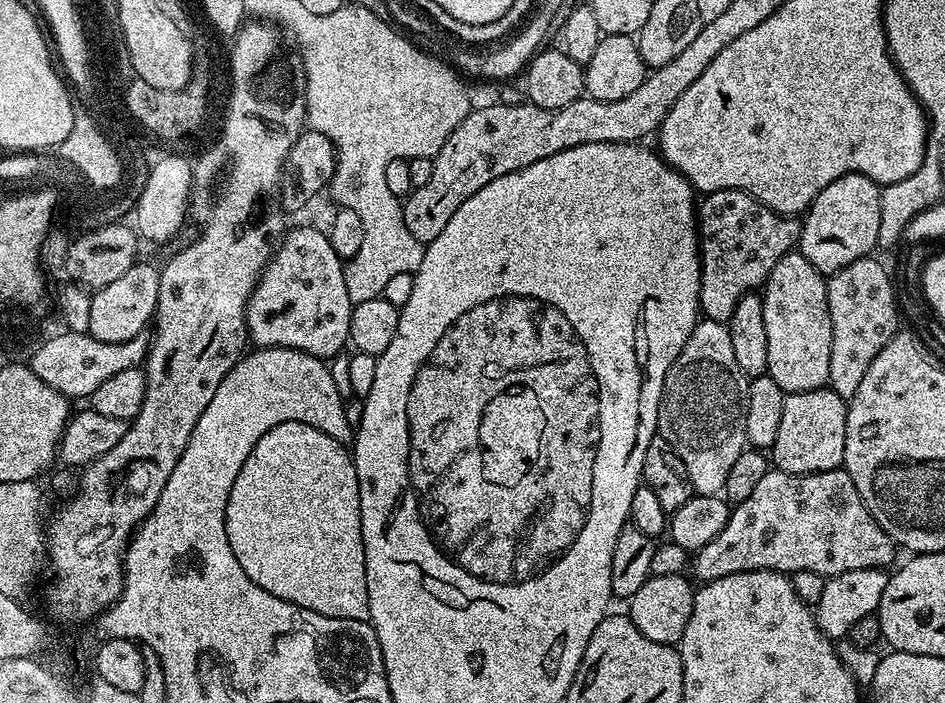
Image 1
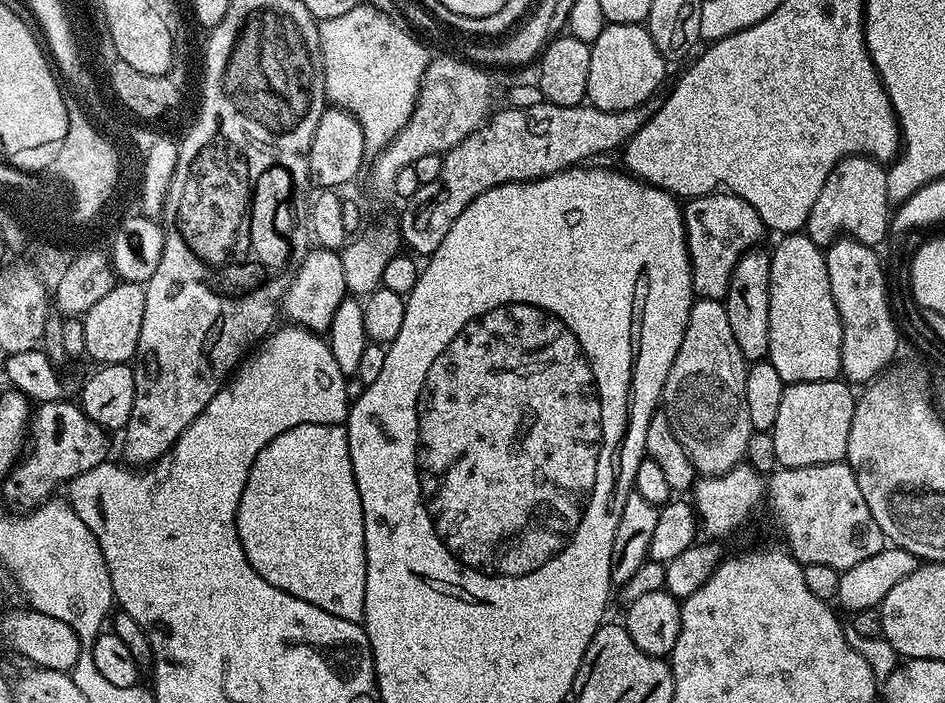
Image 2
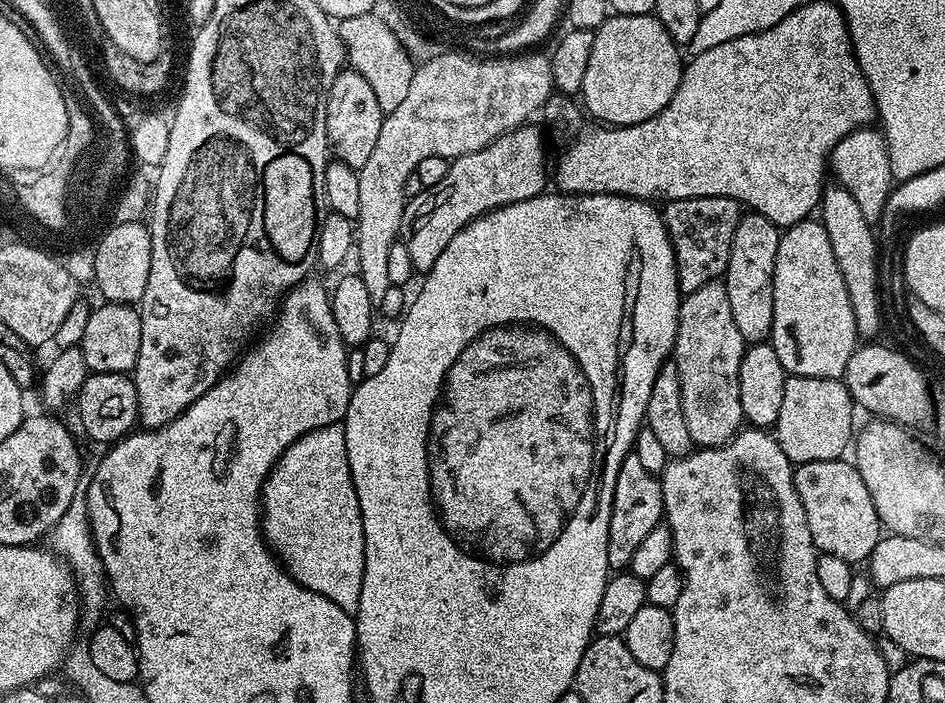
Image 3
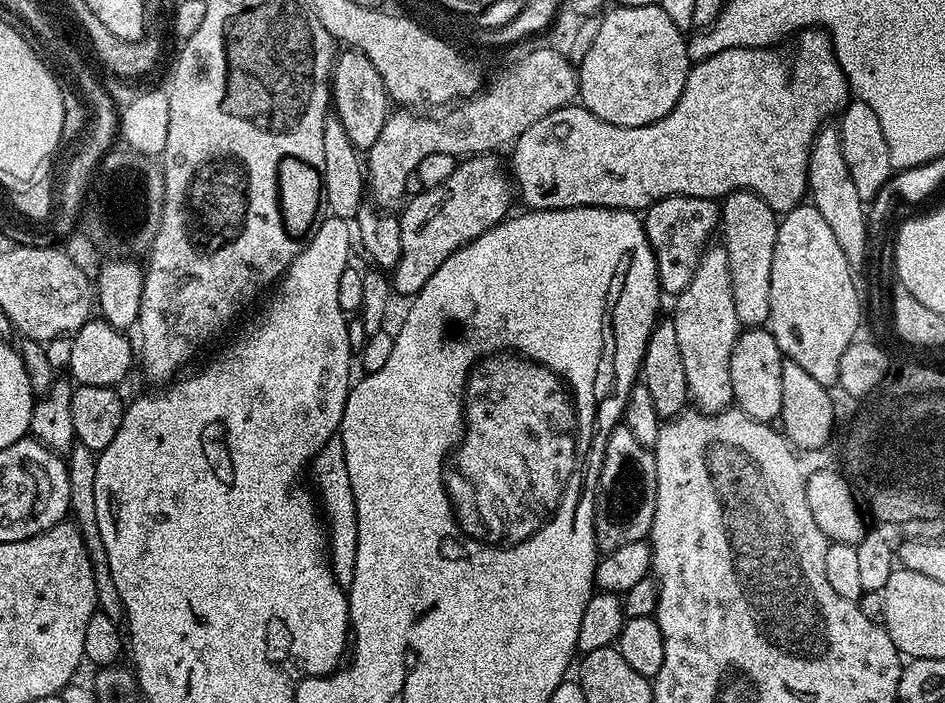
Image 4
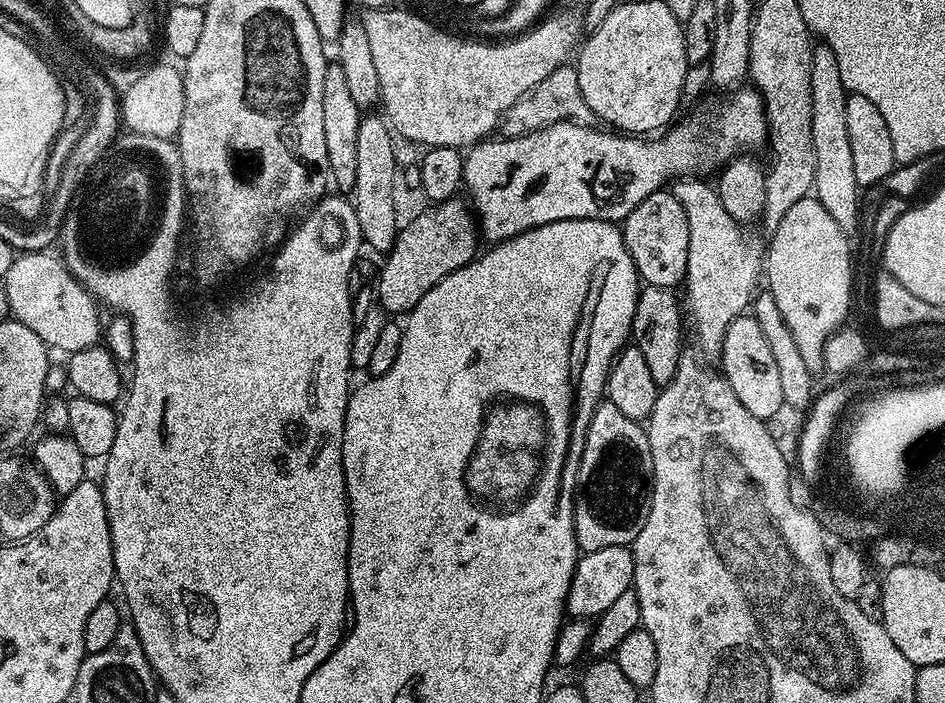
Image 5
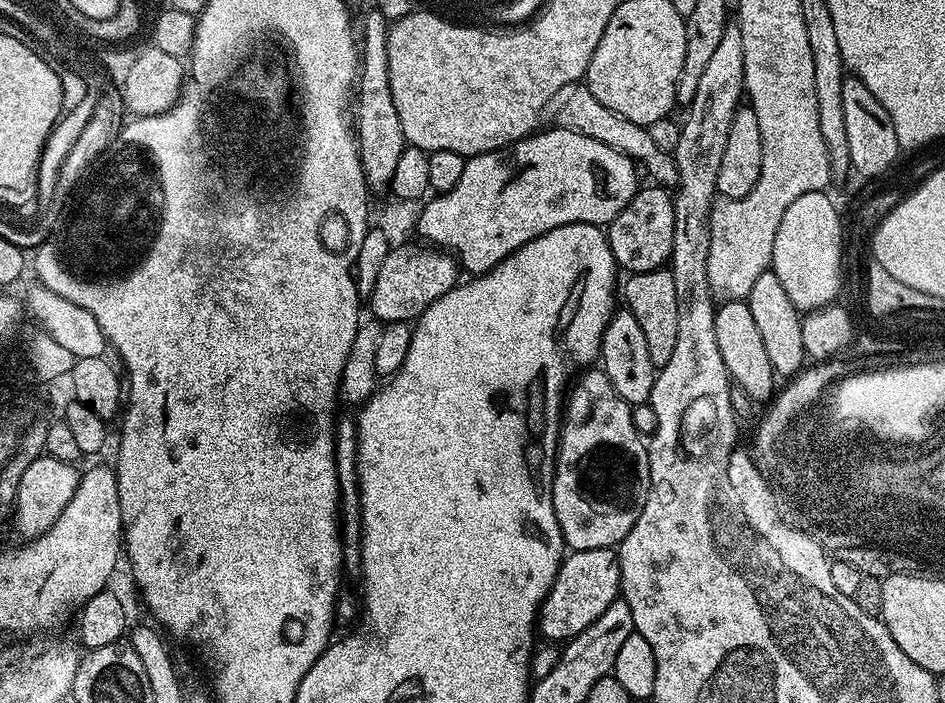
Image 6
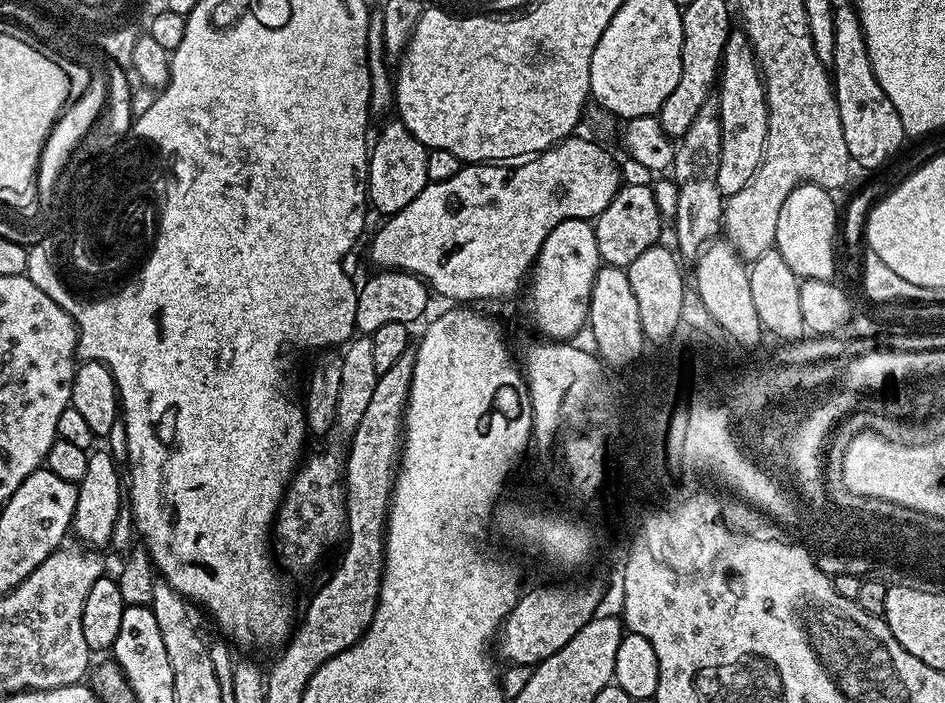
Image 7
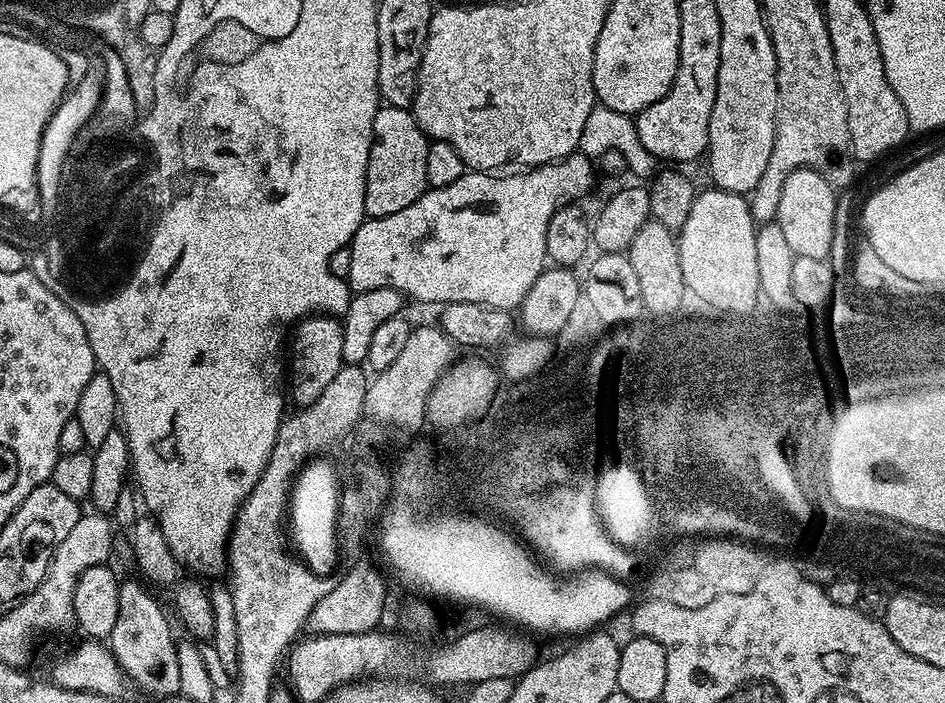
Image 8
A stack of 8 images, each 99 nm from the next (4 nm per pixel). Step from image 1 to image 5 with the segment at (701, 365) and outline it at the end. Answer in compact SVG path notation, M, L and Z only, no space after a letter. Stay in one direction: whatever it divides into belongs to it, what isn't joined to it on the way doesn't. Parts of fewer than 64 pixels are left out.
M681 178L671 185L670 191L678 202L682 202L682 210L688 215L690 226L690 250L688 251L688 275L684 284L688 290L686 300L686 320L690 325L690 336L704 352L719 353L722 342L726 338L726 330L730 330L730 322L734 318L745 315L746 309L754 299L757 291L756 283L762 280L762 248L747 236L745 225L739 224L730 214L726 214L726 206L722 206L720 196L715 187L703 184L700 178Z

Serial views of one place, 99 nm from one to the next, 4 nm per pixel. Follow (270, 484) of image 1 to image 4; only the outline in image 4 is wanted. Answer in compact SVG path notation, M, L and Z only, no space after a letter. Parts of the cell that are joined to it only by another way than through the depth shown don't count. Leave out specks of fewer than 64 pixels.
M338 436L332 437L324 444L322 450L311 461L310 472L320 492L324 506L324 520L328 535L328 550L330 553L330 567L333 576L340 586L347 588L354 578L354 562L357 560L358 524L357 503L354 502L353 491L350 490L349 475L346 471L345 451Z

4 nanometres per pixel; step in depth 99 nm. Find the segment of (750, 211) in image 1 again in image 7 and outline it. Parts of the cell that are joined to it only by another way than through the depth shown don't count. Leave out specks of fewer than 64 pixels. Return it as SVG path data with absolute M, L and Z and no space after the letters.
M625 183L614 194L610 206L596 217L594 227L601 261L610 267L627 270L634 258L661 243L660 204L646 185Z

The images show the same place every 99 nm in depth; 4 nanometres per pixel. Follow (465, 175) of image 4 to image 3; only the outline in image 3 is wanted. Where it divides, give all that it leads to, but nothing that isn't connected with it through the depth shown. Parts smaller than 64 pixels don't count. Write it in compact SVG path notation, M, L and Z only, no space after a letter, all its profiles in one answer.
M532 122L522 124L513 132L502 134L494 142L482 146L482 150L456 157L449 163L446 178L442 178L438 186L424 189L422 194L411 197L405 203L399 239L406 246L410 262L417 273L427 274L434 262L438 262L438 254L442 254L442 250L450 246L450 238L454 238L454 234L461 232L472 220L477 220L496 208L539 196L547 189L544 187L550 184L550 172L549 169L548 172L544 169L544 136L534 125Z

